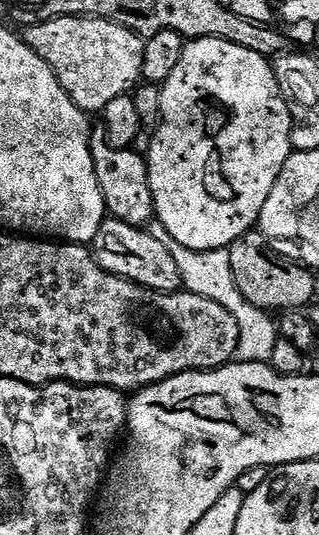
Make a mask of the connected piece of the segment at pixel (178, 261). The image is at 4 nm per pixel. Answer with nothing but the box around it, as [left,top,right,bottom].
[148,222,279,363]

